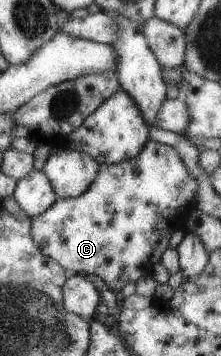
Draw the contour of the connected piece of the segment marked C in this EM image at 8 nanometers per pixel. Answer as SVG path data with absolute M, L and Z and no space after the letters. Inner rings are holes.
M147 140L147 143L143 146L143 149L139 151L139 155L127 159L127 161L121 161L121 163L102 163L98 164L93 181L88 185L88 188L74 198L57 198L43 213L40 213L37 217L30 219L30 232L35 245L39 247L39 251L47 257L50 257L53 261L56 261L65 271L71 271L73 274L85 273L85 275L95 275L99 277L109 290L114 293L118 292L126 283L133 283L137 281L139 277L143 277L146 273L149 274L151 267L155 263L159 262L161 255L165 248L167 248L167 239L173 231L179 229L183 230L181 223L186 217L188 210L193 207L193 197L195 197L195 187L197 187L197 179L191 174L187 173L183 161L179 158L179 155L173 150L173 147L169 147L165 144L161 144L152 140Z

